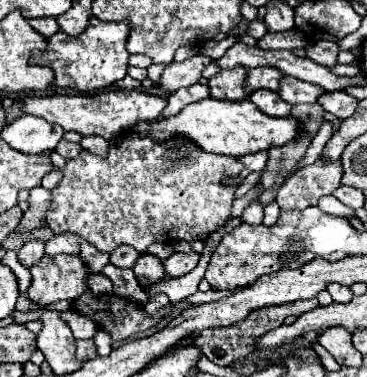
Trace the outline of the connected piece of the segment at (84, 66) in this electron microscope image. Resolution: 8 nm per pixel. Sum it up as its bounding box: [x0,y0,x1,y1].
[34,18,130,92]

